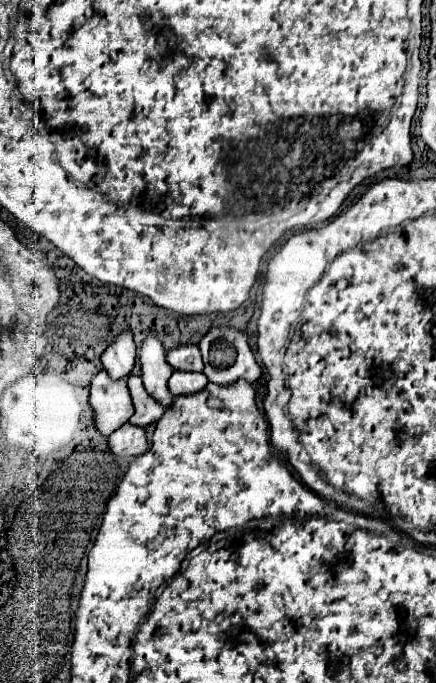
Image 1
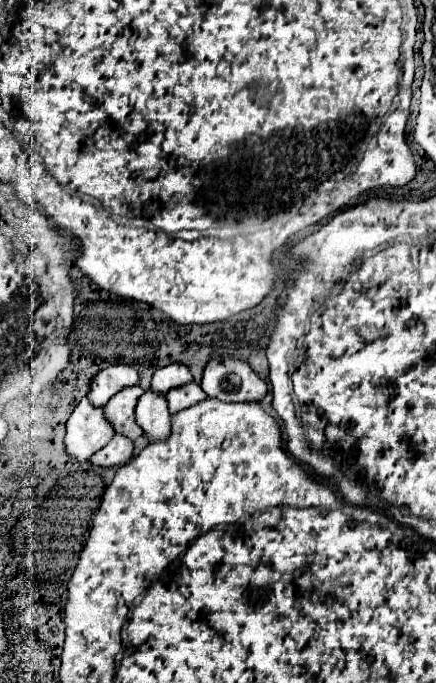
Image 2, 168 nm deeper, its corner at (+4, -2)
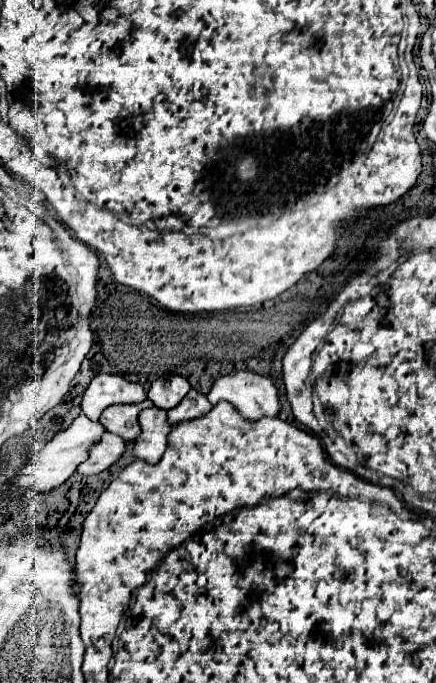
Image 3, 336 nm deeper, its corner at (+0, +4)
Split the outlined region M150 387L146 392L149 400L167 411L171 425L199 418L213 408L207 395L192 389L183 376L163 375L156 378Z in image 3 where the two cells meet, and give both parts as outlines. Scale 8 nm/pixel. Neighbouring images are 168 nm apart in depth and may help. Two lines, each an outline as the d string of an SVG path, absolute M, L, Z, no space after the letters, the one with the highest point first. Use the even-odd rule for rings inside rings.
M163 375L156 378L150 387L146 392L149 400L153 401L154 406L165 411L177 407L177 404L180 404L192 389L187 378L180 375Z
M190 389L190 392L185 395L184 400L181 400L177 407L170 408L167 411L167 417L171 425L184 423L184 420L193 420L203 416L213 408L213 405L207 399L207 395L201 391Z

